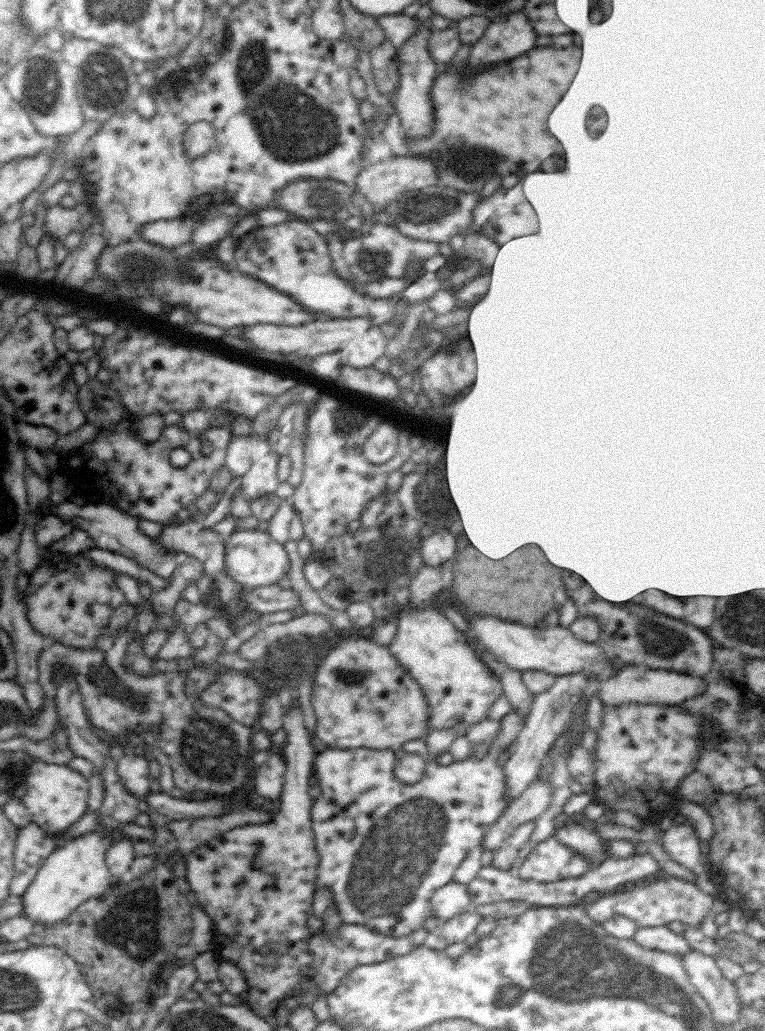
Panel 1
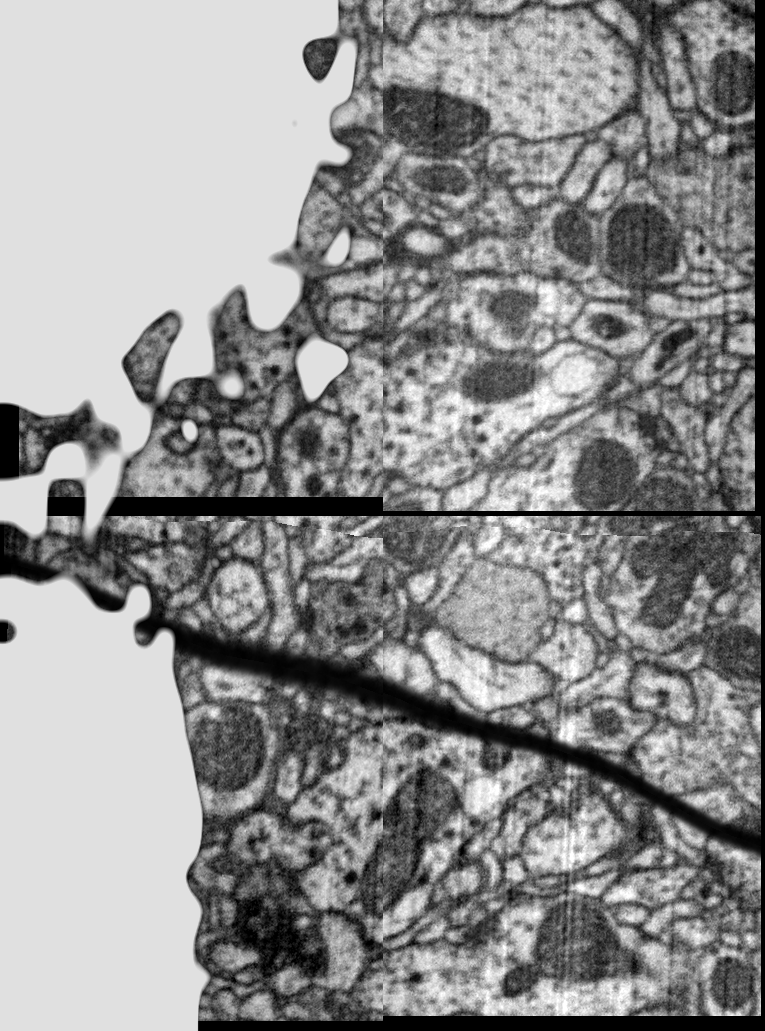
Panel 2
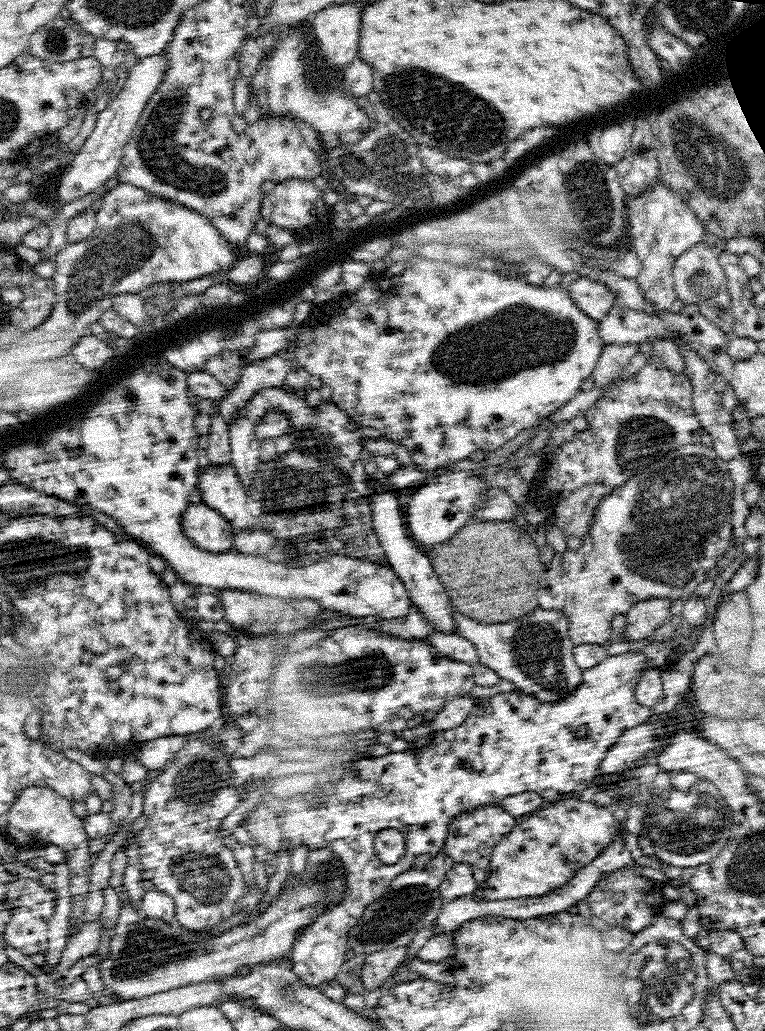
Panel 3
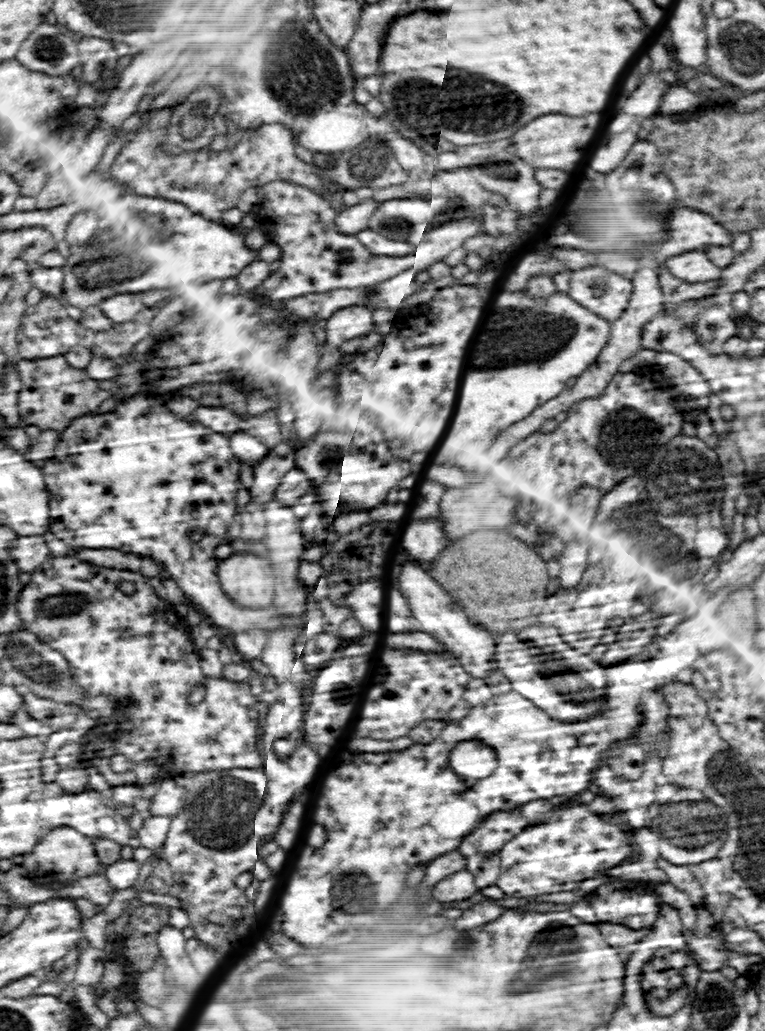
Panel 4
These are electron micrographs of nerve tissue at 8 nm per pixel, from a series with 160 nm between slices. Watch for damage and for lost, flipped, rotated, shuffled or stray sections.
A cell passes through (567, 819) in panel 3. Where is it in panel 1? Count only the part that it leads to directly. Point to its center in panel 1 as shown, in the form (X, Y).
(548, 861)

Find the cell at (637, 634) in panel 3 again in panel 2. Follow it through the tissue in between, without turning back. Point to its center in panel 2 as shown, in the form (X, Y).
(611, 682)

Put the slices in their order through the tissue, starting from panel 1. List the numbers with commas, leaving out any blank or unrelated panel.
1, 2, 4, 3

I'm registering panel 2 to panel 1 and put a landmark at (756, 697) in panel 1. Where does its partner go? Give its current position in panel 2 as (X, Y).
(744, 735)

